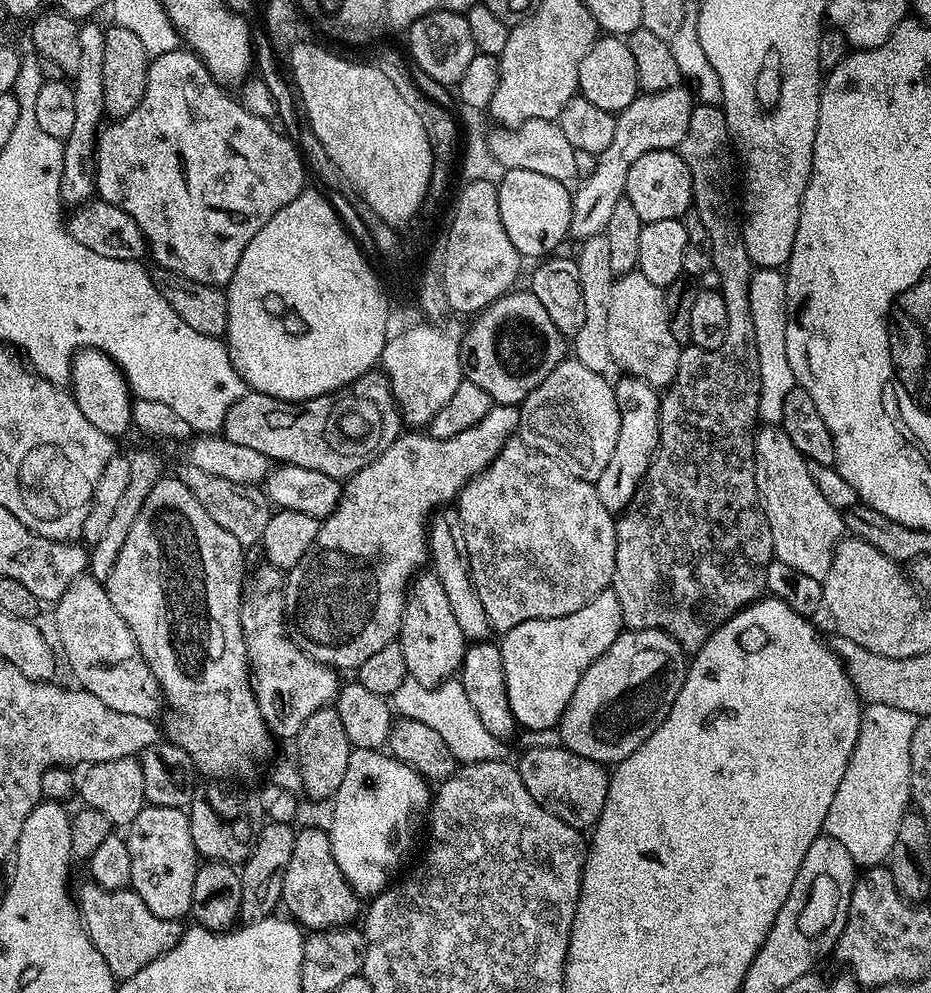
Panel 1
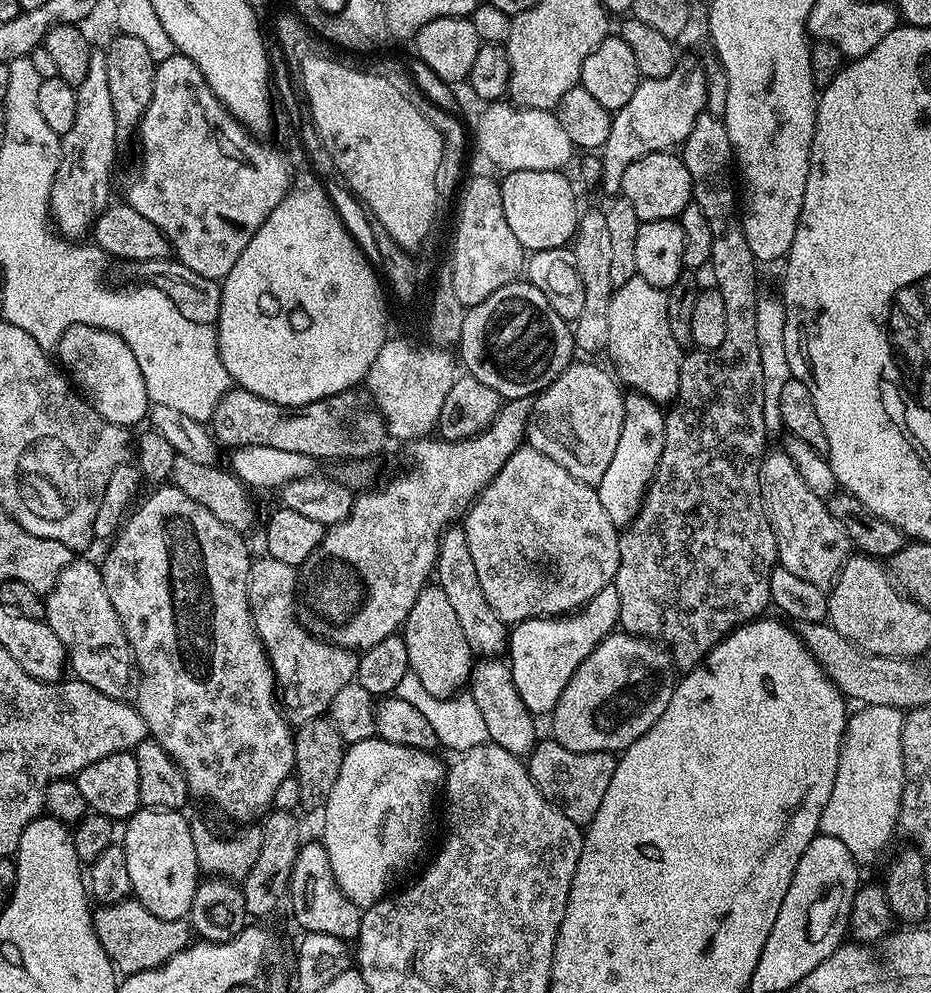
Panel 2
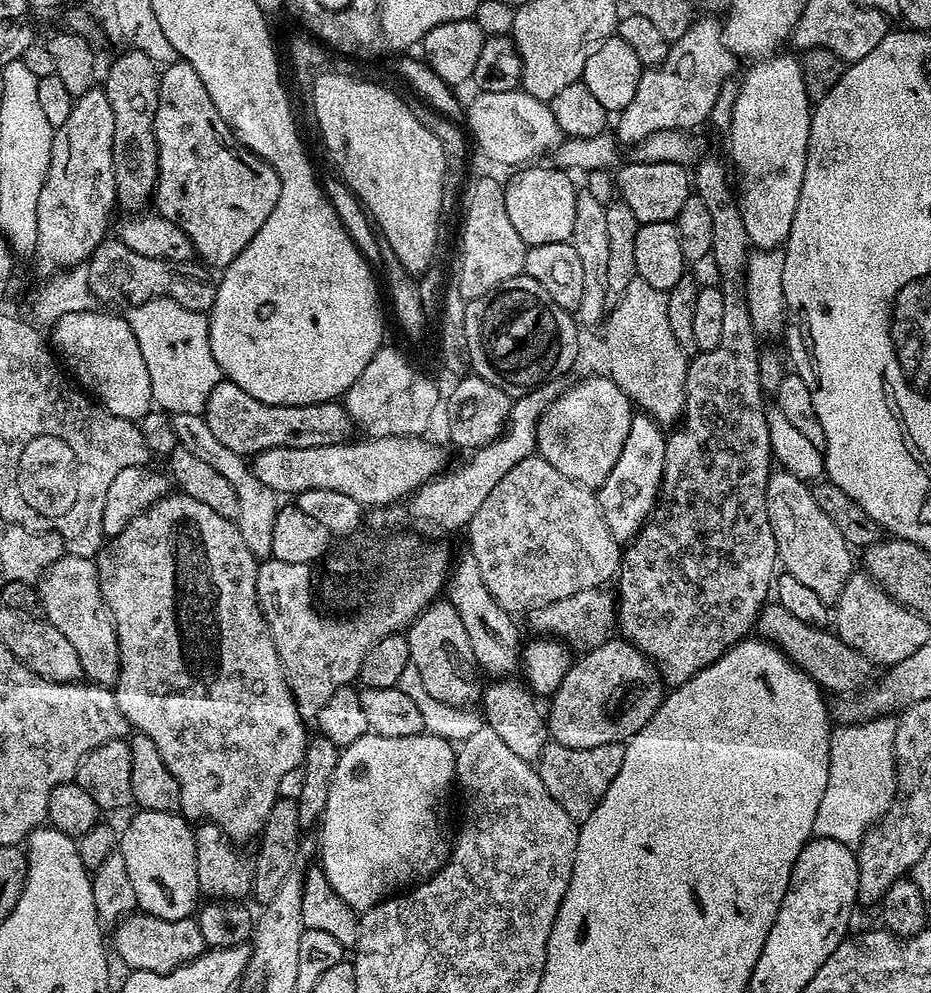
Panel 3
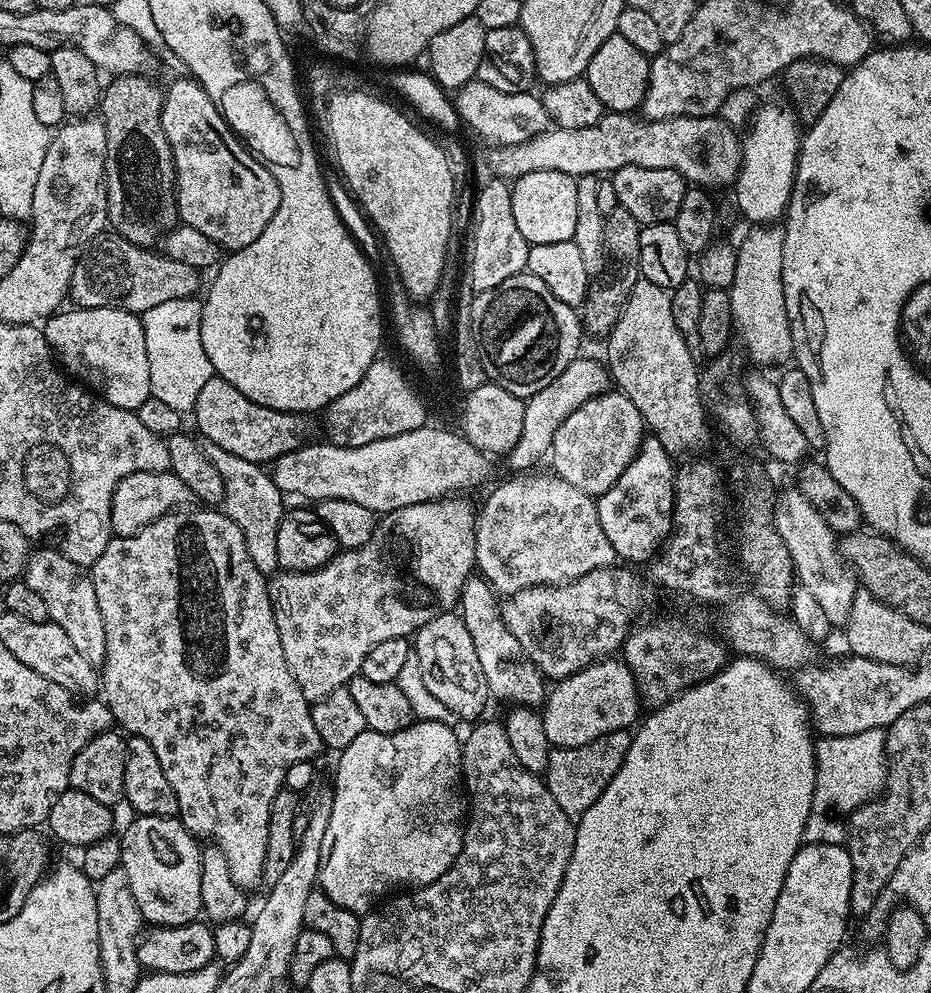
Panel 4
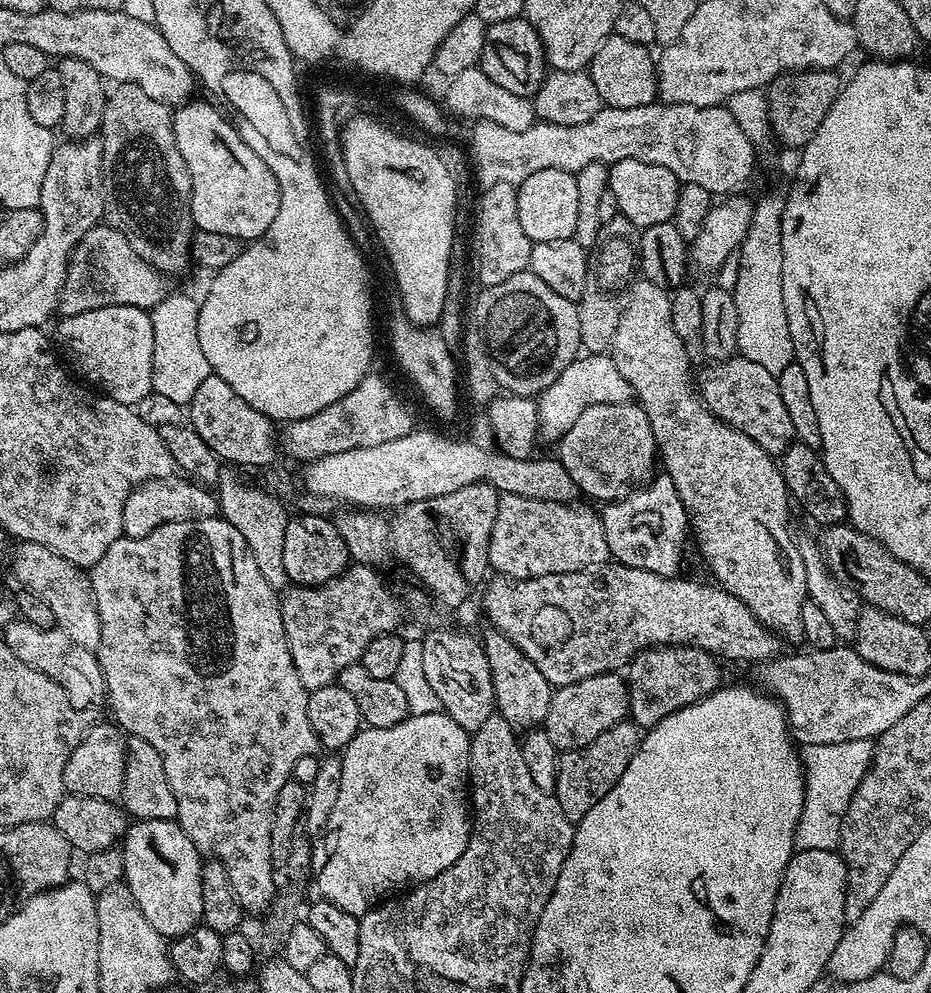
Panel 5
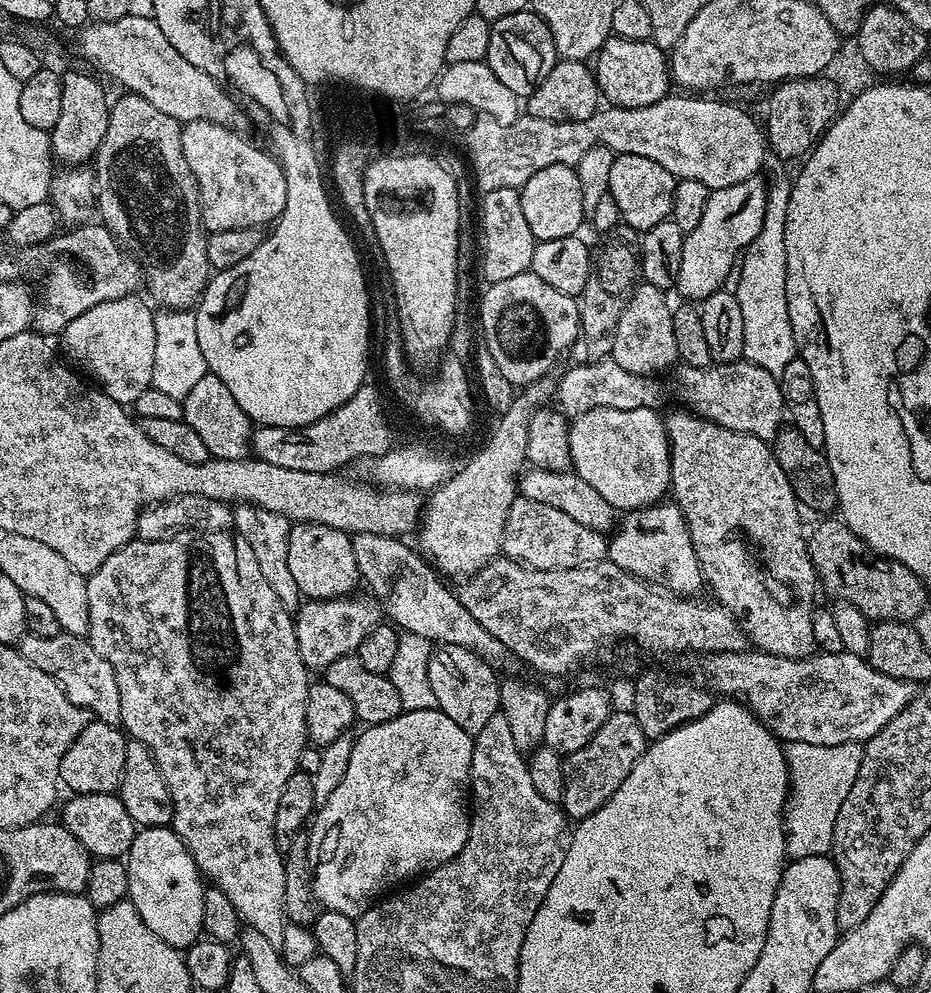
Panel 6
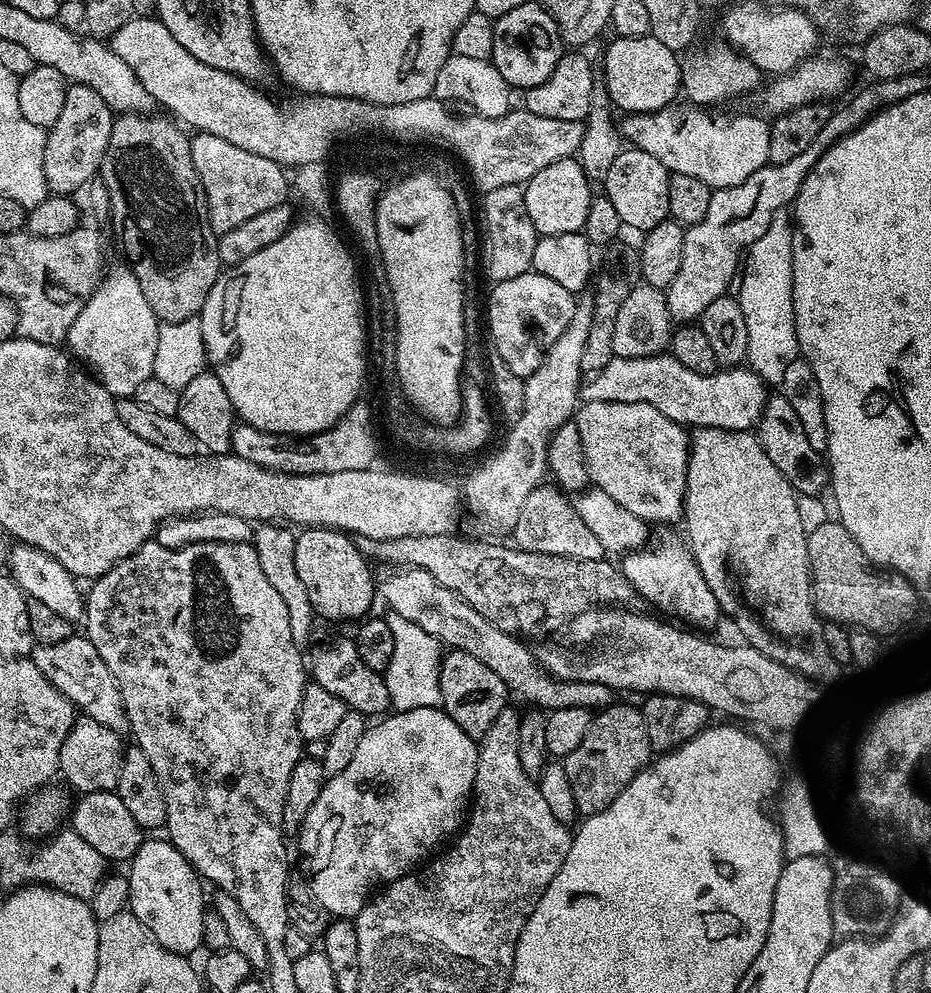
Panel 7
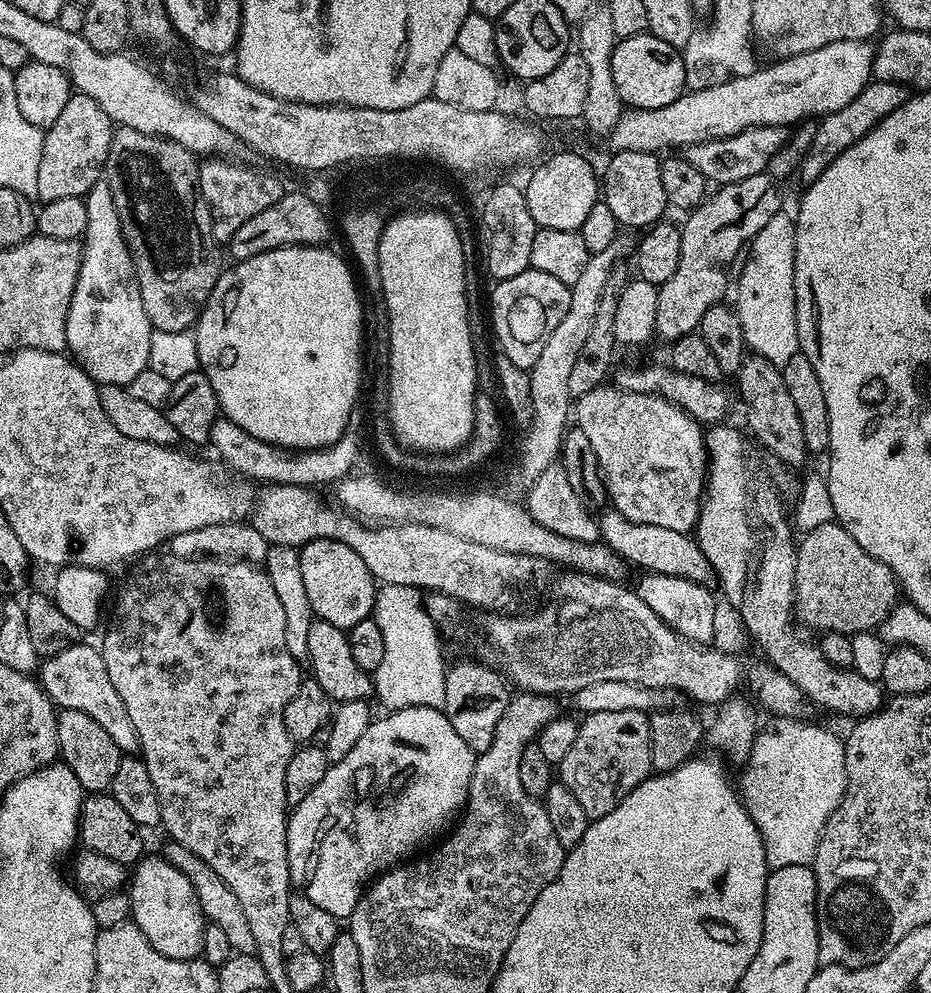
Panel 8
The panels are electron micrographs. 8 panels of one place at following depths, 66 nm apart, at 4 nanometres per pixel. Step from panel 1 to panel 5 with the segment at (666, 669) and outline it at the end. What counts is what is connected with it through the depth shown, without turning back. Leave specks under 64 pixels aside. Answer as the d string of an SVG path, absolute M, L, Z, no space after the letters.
M603 672L582 678L582 682L556 688L542 727L546 734L550 734L550 742L554 742L556 749L569 752L594 742L598 734L610 730L610 726L622 722L628 715L628 685L625 677L616 672Z

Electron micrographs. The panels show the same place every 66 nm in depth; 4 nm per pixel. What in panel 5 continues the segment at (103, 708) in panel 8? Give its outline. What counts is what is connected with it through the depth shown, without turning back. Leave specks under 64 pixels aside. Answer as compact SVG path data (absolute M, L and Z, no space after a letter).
M13 618L3 625L2 639L6 646L10 646L14 655L26 662L26 666L34 666L34 670L46 674L46 678L58 682L58 686L62 686L66 698L70 698L75 708L96 710L99 709L99 704L105 703L106 682L95 651L86 646L78 646L78 642L74 642L74 638L70 638L70 634L62 629L30 626L30 622Z

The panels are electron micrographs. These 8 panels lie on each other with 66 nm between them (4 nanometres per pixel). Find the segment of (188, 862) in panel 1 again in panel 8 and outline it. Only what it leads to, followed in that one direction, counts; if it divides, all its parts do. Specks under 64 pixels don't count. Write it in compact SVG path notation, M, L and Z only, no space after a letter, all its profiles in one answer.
M160 854L145 855L135 865L134 871L136 873L133 876L131 873L130 876L131 923L136 924L138 930L142 930L142 934L146 934L146 942L150 942L150 946L154 946L154 950L158 950L158 954L166 954L166 958L185 962L192 962L195 956L197 959L202 953L202 934L206 921L202 906L198 906L198 894L194 894L194 886L190 886L190 878L186 878L186 874L182 874L182 870L178 870Z

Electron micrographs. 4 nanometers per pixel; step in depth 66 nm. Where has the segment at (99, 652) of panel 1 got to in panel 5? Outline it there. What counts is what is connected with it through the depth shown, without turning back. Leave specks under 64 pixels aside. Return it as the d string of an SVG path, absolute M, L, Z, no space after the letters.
M20 542L15 546L16 549L11 549L12 572L20 583L19 587L44 599L54 613L56 627L70 634L78 646L95 650L100 645L100 623L89 573L38 542Z

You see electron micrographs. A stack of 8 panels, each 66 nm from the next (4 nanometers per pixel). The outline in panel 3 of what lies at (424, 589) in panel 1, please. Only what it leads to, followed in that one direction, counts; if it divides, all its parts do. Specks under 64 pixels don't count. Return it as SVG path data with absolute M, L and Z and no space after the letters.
M446 598L433 600L432 605L408 625L406 635L411 664L418 670L418 678L430 698L438 698L438 702L457 706L468 706L471 700L481 699L482 672L470 650L470 638L466 638L462 618L458 618L458 610L454 610L451 602Z

